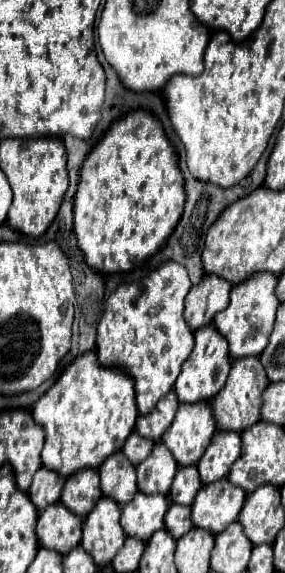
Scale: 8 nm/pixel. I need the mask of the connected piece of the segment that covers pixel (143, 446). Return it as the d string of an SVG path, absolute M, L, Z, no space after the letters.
M132 431L132 435L128 437L128 441L124 443L122 453L130 459L130 463L138 465L138 463L142 463L150 455L152 447L154 447L154 441L152 439L144 439L136 431Z

